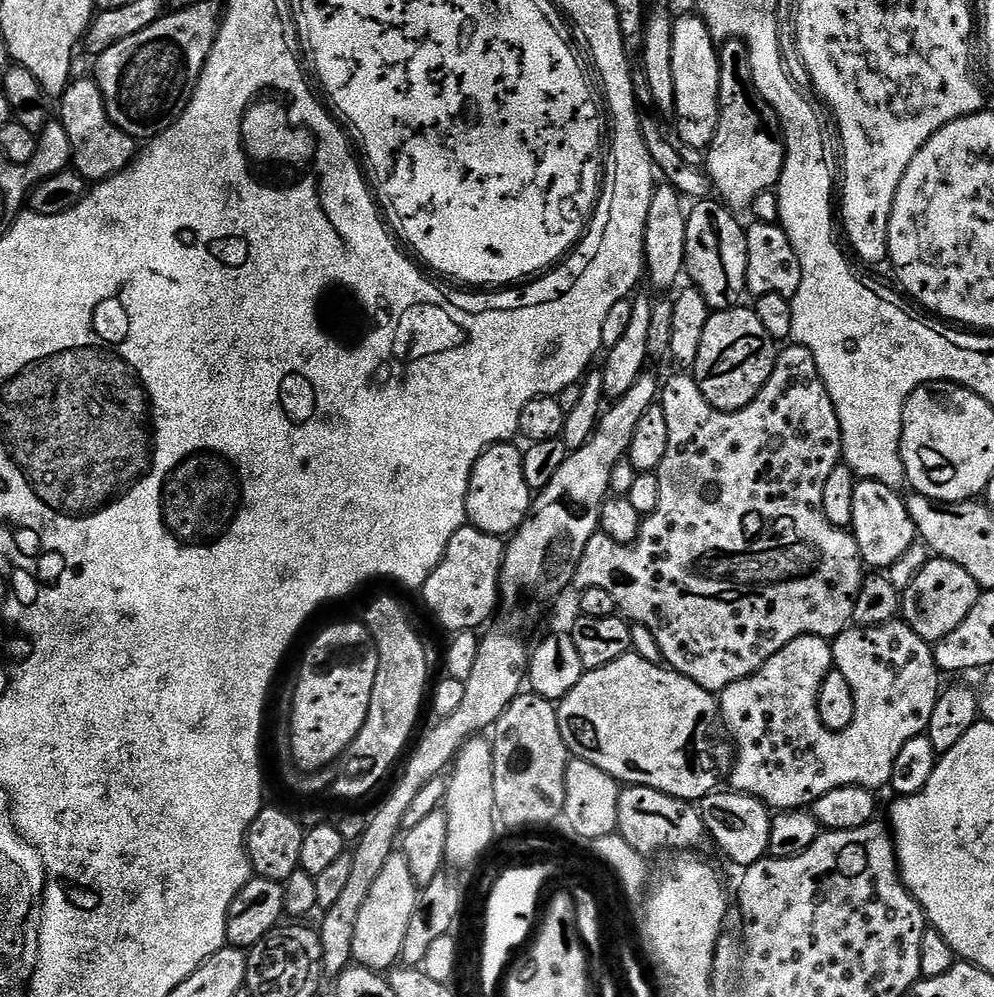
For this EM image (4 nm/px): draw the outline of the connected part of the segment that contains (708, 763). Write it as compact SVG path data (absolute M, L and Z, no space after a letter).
M629 654L601 668L585 671L578 686L558 701L556 713L562 738L573 757L606 770L621 785L637 784L679 800L699 802L717 791L736 766L735 747L727 739L716 740L716 720L718 724L721 719L717 697L681 672L636 655Z

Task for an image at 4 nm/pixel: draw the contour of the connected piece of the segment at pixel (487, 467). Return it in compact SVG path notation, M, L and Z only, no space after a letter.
M512 442L491 444L482 453L472 471L466 498L467 523L501 538L511 537L524 525L534 503L534 490L526 482L524 473L524 452L514 445Z

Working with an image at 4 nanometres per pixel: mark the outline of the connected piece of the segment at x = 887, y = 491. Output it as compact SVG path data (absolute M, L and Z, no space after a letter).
M860 480L854 492L854 518L850 529L860 546L860 556L863 557L865 565L872 570L888 570L891 564L896 564L912 548L912 543L917 543L916 526L912 516L908 513L908 505L905 497L900 497L897 489L886 486L877 480Z

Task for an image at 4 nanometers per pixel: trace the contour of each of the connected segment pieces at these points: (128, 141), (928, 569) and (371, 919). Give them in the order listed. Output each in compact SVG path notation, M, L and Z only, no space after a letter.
M73 79L58 100L59 123L70 134L72 147L71 167L89 182L99 182L118 174L138 155L137 141L113 122L104 101L104 94L95 79Z
M929 559L929 564L917 574L909 586L908 592L902 596L902 616L906 623L916 631L922 639L935 642L944 640L950 630L970 614L974 606L978 589L974 578L962 566L949 560Z
M403 851L393 852L390 862L386 862L382 874L378 874L378 879L374 881L370 898L366 898L366 903L362 905L362 911L358 914L358 926L354 930L354 950L352 951L357 965L373 970L388 970L401 959L402 946L406 942L410 922L418 907L416 891L418 891L418 885L410 862Z

